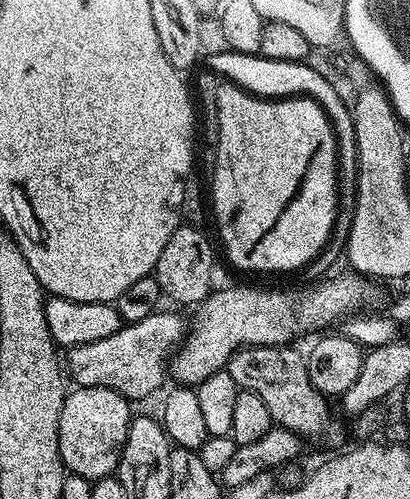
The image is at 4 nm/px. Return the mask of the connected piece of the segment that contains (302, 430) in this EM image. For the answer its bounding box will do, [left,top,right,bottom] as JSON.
[225,346,339,438]

